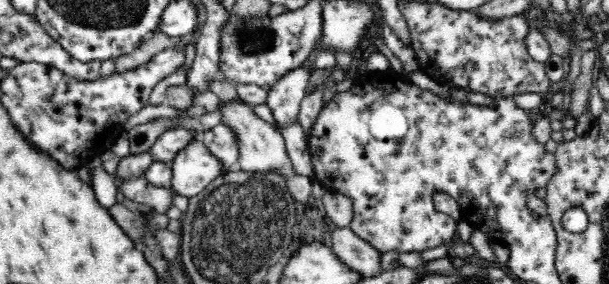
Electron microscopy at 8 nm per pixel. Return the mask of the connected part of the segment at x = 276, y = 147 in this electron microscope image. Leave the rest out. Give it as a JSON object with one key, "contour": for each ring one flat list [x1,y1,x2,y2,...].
{"contour":[[240,98,228,102,220,100,220,106,217,111,223,114,221,123,233,128,239,140,238,168,251,173,269,173,274,171,284,175,287,189,291,197,299,203,307,203,307,199,312,197,312,180,309,176,299,175,293,170,293,165,286,152,286,143,284,137,277,131,269,119,263,120,255,113,253,106,243,102]]}

